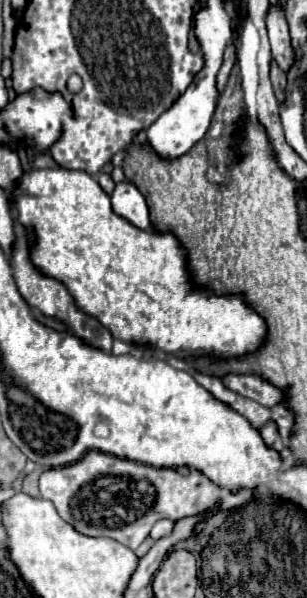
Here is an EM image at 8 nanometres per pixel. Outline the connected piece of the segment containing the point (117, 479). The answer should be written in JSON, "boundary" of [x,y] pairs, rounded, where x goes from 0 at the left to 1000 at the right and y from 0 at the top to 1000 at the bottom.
{"boundary":[[[316,753],[283,756],[231,779],[140,789],[127,813],[134,829],[166,833],[192,863],[251,890],[303,900],[368,900],[427,920],[485,896],[485,886],[511,870],[622,863],[681,849],[720,829],[720,816],[648,786],[622,786],[596,796],[570,783],[505,783]]]}

